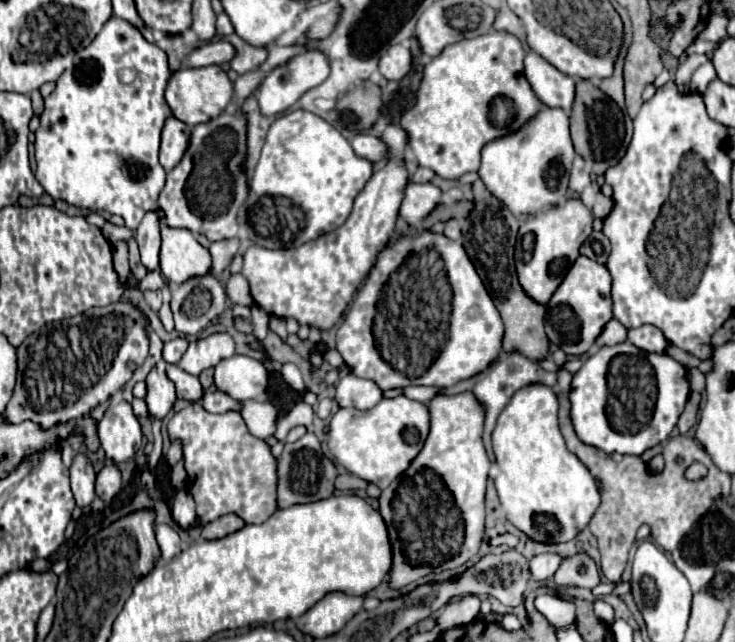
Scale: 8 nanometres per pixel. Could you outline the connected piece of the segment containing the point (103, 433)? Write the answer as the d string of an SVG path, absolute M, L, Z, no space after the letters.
M121 400L109 406L97 424L101 448L115 464L129 460L141 446L141 426L129 402Z

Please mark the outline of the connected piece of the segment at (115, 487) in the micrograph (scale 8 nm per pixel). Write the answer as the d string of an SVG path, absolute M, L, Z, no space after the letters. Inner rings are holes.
M105 464L95 480L95 492L103 502L111 502L113 496L121 490L121 472L115 464Z

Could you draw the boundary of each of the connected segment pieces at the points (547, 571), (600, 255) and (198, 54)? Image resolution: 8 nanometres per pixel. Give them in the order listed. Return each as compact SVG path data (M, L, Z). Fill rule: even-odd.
M545 552L545 554L537 554L531 558L529 562L529 568L531 568L531 574L537 578L537 580L547 580L555 574L555 570L559 568L561 564L561 556L555 554L555 552Z
M593 232L583 242L583 246L579 248L579 252L583 256L587 256L587 258L599 262L599 264L605 264L607 256L609 256L609 250L611 250L611 246L609 246L609 240L607 240L607 236L603 232Z
M215 40L215 42L207 42L201 48L193 50L187 58L189 66L209 66L209 64L223 64L223 62L231 62L235 58L237 50L231 42L227 40Z

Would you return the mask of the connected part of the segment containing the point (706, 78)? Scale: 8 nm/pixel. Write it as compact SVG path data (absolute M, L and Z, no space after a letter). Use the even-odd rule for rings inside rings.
M709 61L700 66L693 74L690 81L690 91L692 93L703 93L709 82L717 77L713 64Z

